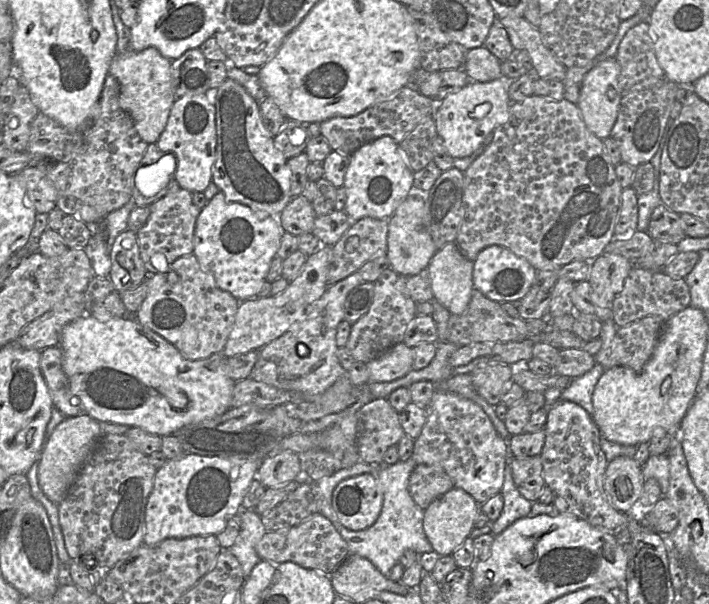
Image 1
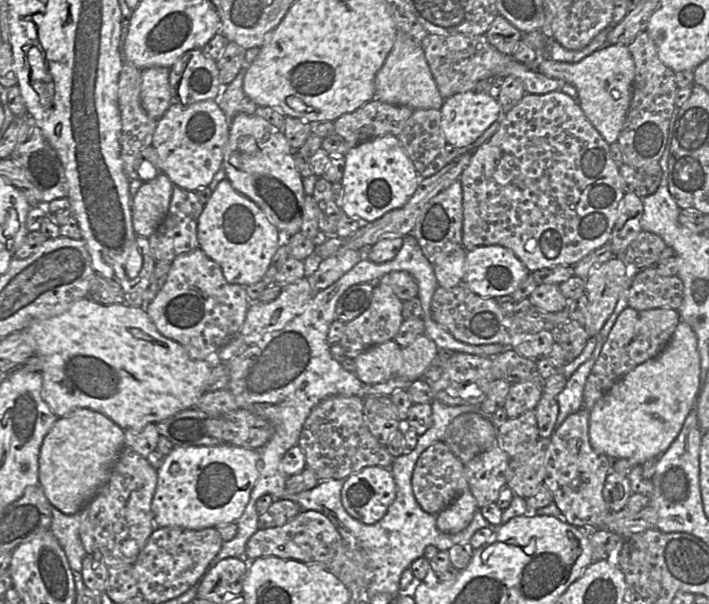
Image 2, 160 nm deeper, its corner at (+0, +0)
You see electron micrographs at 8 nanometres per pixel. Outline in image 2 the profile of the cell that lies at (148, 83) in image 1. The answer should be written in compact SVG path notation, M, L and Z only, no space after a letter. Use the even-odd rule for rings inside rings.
M149 67L141 70L141 104L148 116L158 121L172 104L169 69Z

